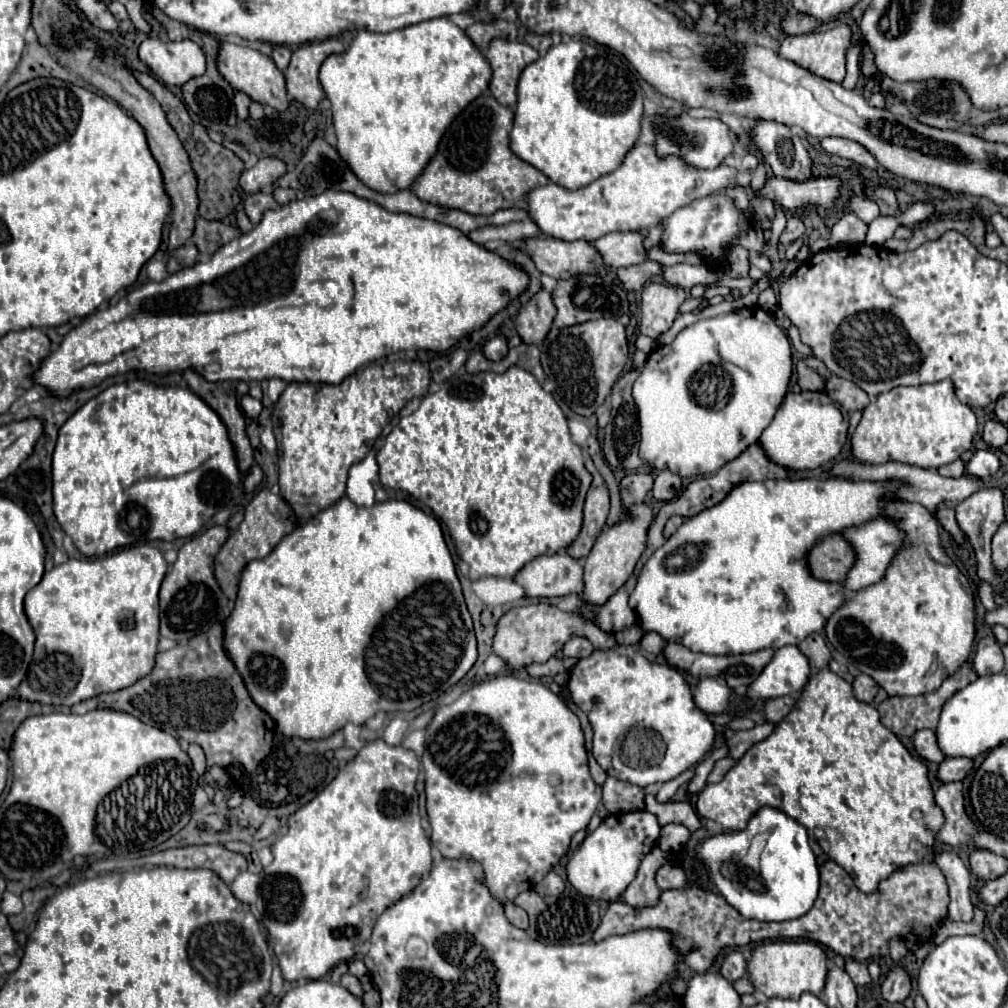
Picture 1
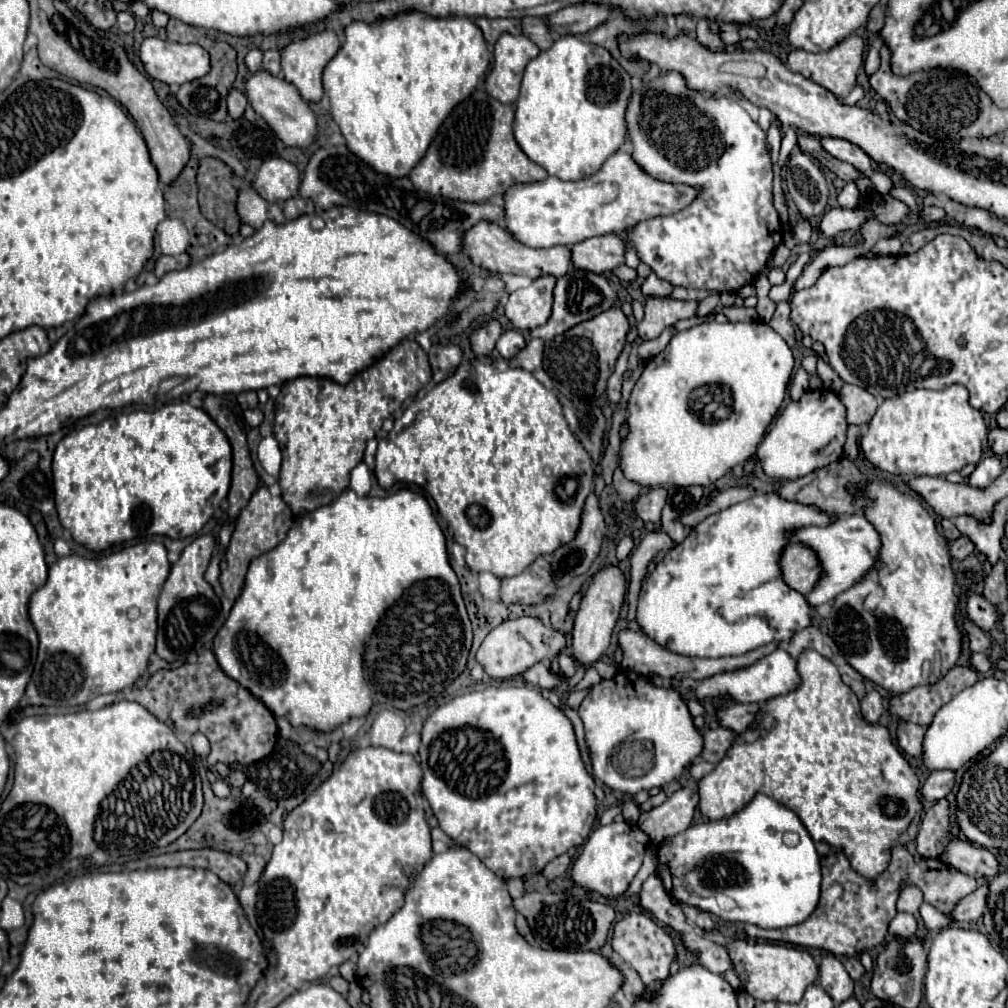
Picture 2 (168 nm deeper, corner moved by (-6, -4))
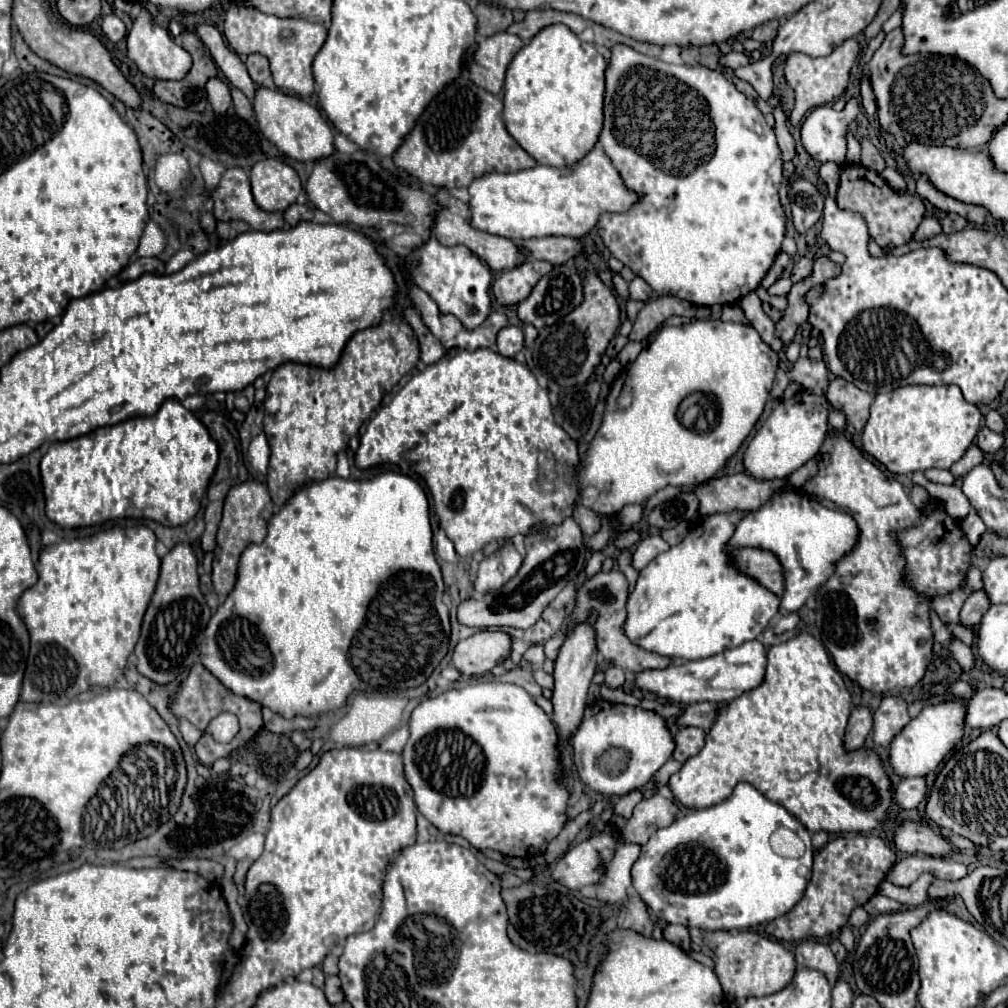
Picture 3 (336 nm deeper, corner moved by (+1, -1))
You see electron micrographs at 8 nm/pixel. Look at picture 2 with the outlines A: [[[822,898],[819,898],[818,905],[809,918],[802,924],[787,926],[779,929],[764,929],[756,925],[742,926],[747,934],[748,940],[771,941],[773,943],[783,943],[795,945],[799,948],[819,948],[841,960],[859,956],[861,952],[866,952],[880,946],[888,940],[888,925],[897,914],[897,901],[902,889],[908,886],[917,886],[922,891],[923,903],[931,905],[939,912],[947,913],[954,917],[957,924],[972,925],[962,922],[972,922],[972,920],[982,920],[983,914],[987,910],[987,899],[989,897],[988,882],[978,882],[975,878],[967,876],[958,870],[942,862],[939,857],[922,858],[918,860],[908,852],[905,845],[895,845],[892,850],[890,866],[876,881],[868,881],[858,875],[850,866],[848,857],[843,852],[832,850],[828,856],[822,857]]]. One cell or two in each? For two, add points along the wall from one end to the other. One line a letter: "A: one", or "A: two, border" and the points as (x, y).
A: two, border (978, 882), (975, 889), (963, 897), (949, 913)

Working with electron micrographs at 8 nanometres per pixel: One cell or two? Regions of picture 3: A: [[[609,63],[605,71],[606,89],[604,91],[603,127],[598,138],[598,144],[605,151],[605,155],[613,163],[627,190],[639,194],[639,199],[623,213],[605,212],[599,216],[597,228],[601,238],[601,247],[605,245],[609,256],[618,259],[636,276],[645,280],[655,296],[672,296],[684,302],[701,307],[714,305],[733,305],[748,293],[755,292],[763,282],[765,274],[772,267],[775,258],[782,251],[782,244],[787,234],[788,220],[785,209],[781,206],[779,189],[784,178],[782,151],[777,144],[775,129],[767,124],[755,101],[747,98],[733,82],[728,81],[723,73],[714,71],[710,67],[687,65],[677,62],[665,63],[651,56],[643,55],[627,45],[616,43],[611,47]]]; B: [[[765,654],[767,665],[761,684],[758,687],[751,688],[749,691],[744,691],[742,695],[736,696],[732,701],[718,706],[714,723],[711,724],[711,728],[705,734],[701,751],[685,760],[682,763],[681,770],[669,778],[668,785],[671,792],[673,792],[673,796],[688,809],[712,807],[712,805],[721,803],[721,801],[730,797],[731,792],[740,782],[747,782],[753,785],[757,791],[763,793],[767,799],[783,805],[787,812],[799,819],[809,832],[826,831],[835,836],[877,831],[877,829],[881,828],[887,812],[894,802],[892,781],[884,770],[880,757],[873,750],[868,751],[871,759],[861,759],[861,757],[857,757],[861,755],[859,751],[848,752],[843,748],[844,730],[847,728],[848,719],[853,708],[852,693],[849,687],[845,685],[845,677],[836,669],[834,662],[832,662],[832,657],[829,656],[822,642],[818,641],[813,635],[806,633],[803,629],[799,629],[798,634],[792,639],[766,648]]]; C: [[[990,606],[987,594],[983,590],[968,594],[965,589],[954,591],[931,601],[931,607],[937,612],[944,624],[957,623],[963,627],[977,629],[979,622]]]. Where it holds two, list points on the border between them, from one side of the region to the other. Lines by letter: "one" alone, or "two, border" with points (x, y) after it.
A: one
B: one
C: two, border (968, 594), (960, 608), (958, 623)

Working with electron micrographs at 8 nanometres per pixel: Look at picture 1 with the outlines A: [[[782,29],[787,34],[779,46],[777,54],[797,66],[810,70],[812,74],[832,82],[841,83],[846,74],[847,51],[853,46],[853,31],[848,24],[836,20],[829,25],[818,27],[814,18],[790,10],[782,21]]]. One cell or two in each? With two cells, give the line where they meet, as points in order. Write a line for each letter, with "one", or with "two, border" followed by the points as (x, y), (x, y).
A: two, border (818, 28), (806, 33), (787, 35)

